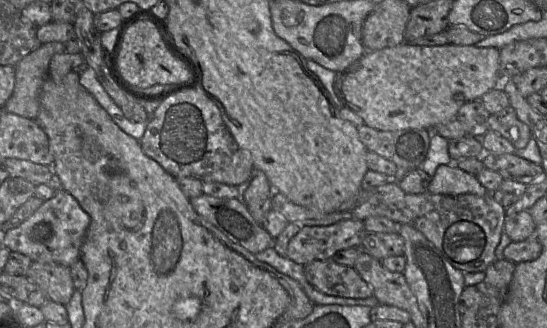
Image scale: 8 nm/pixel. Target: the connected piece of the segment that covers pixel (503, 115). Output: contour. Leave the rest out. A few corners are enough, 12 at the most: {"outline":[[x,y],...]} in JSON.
{"outline":[[510,105],[488,117],[489,129],[524,148],[531,130]]}

